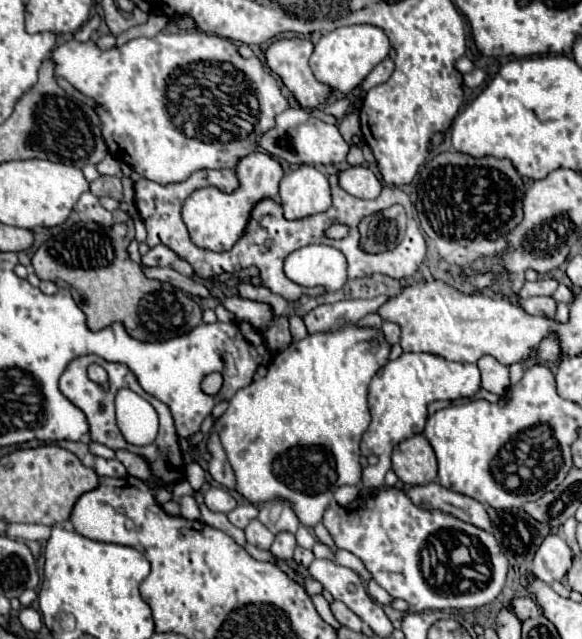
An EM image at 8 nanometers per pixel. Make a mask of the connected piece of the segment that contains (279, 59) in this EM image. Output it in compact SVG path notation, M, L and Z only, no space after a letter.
M279 38L275 42L271 42L265 50L265 60L267 66L281 78L281 82L287 86L287 90L295 96L295 100L299 102L301 108L305 110L313 110L319 108L321 104L327 102L327 98L331 96L333 88L329 88L327 84L319 82L313 72L309 70L309 56L313 52L313 44L305 38Z

